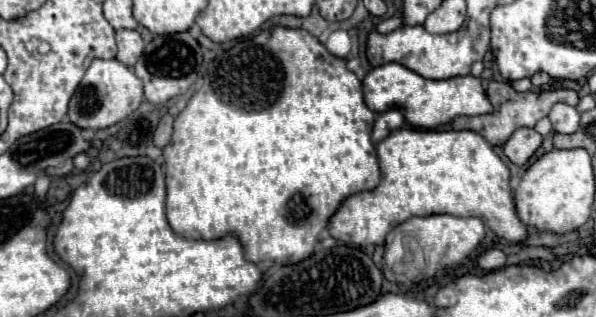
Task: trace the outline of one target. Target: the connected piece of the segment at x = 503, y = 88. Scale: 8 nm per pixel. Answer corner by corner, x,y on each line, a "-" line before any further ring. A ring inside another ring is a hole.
490,82
488,96
490,96
492,106
494,106
492,114
472,116
472,118
458,116
458,118
452,120
452,128
454,130
474,130
480,136
484,136
492,146
504,144
516,128
522,128
522,126
534,128
534,124
540,118
546,117
548,112
550,112
550,108
556,102
566,102
570,106
578,104
578,94
574,90
552,90
552,92
534,92
534,90
530,90
530,92
516,92
508,82
-
500,138
502,138
502,142
500,142

